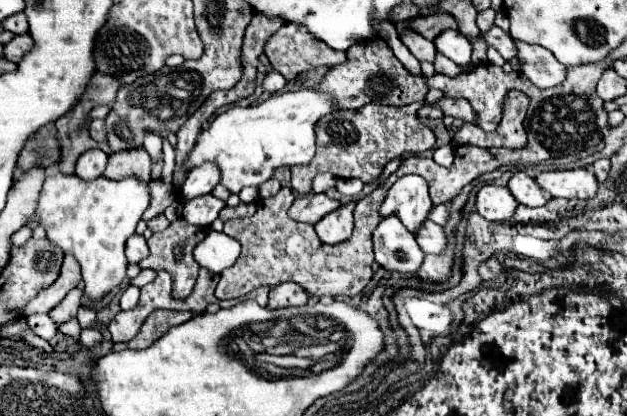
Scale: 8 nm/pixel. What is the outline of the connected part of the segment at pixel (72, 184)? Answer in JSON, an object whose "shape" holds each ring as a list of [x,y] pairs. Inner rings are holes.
{"shape":[[[51,175],[45,179],[37,221],[45,227],[47,237],[61,247],[65,253],[71,253],[83,273],[83,293],[91,301],[101,301],[115,287],[123,283],[127,277],[127,257],[125,257],[125,241],[135,233],[137,221],[143,211],[149,207],[147,185],[135,177],[127,177],[121,181],[111,181],[97,177],[93,181],[79,179],[77,175]]]}

